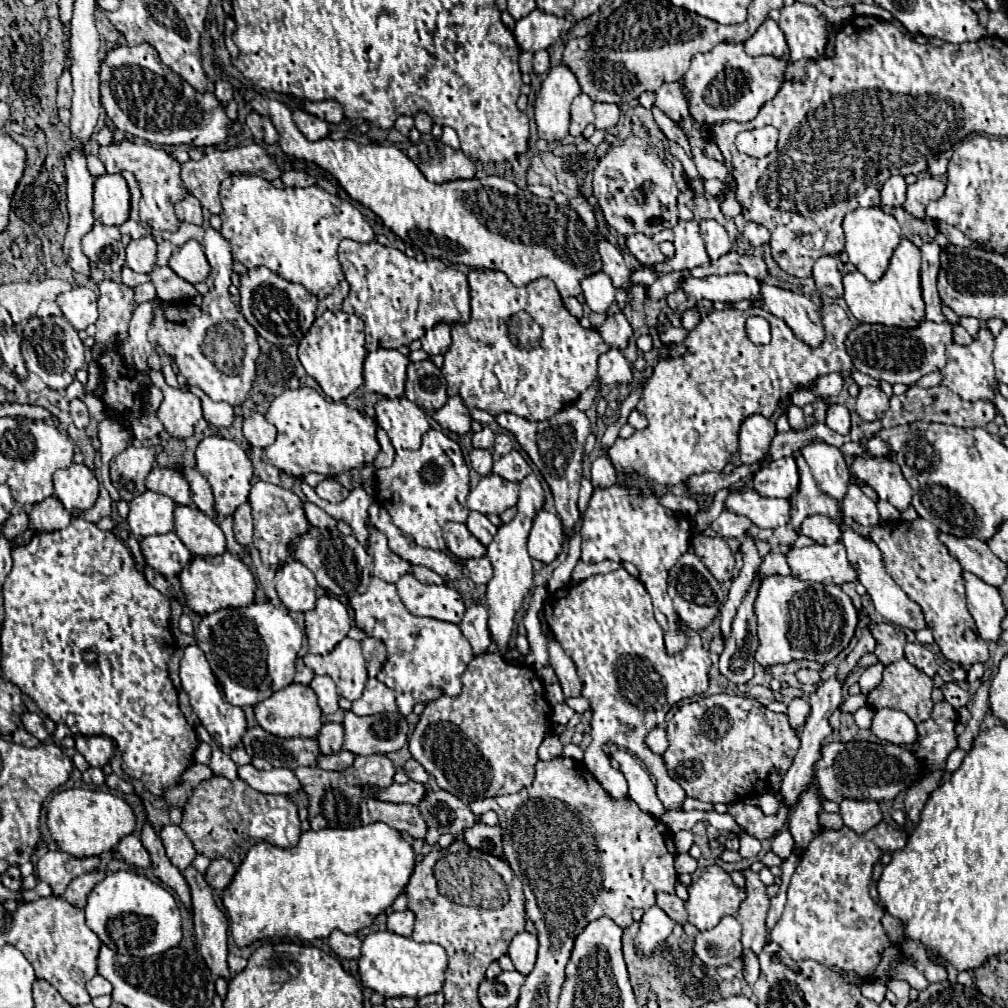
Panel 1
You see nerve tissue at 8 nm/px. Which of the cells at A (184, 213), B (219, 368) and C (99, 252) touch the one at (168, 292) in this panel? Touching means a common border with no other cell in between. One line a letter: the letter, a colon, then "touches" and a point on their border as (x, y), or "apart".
A: apart
B: touches (176, 302)
C: apart

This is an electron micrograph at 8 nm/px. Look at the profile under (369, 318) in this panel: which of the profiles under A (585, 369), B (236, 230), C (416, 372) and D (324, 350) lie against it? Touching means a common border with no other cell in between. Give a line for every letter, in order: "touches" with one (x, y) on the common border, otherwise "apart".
A: touches (469, 303)
B: touches (338, 247)
C: apart
D: touches (363, 323)

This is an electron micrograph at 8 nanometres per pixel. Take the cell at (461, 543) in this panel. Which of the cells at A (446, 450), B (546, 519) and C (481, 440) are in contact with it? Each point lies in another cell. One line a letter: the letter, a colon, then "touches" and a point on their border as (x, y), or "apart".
A: touches (442, 533)
B: apart
C: apart

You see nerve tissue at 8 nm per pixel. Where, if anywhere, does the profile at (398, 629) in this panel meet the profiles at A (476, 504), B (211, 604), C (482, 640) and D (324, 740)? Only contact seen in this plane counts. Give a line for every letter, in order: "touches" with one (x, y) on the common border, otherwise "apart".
A: apart
B: apart
C: touches (467, 640)
D: apart

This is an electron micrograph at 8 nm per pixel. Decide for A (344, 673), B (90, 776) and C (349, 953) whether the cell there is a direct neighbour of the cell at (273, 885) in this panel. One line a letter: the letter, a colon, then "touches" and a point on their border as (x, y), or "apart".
A: apart
B: apart
C: touches (341, 931)

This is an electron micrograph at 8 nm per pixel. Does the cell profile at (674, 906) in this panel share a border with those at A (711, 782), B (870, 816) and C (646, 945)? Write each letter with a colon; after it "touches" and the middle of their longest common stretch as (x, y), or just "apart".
A: apart
B: apart
C: touches (666, 913)

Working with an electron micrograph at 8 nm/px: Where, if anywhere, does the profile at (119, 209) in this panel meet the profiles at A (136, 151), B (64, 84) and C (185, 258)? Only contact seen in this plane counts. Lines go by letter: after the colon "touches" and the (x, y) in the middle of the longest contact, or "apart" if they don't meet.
A: touches (114, 172)
B: apart
C: apart

